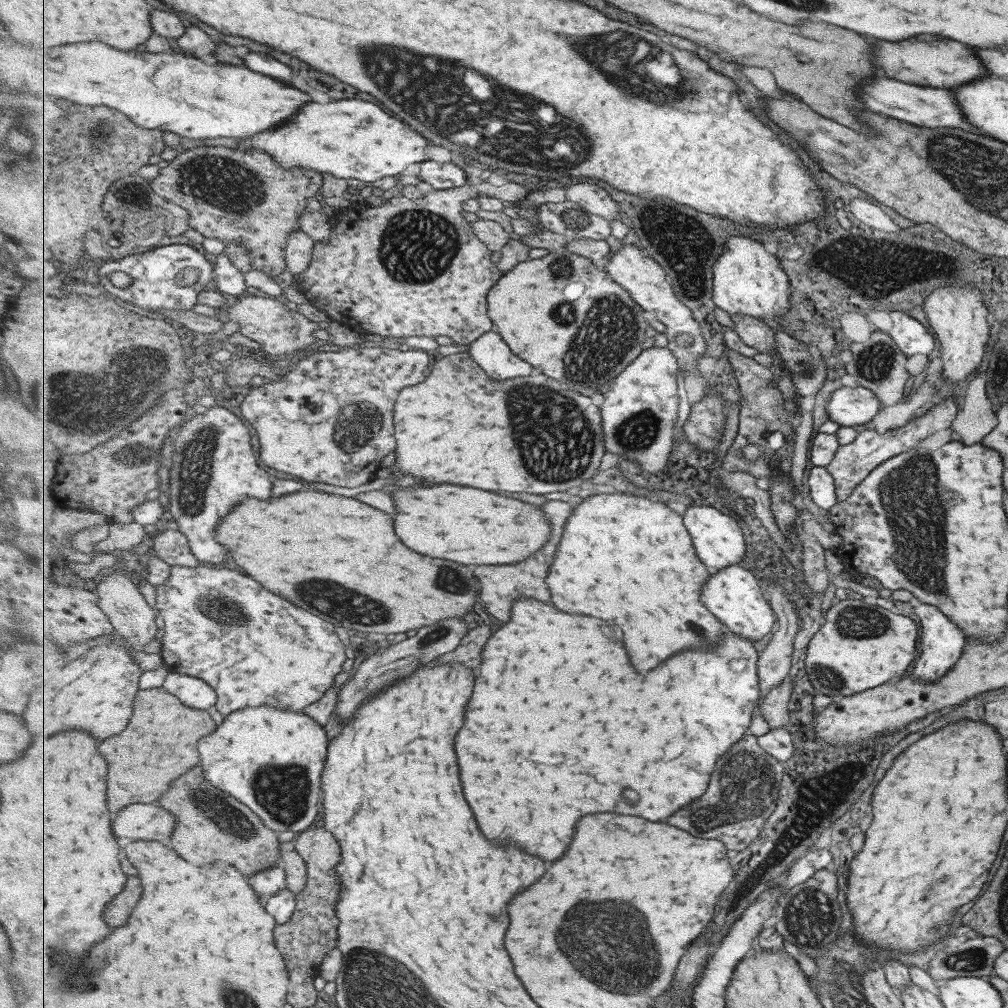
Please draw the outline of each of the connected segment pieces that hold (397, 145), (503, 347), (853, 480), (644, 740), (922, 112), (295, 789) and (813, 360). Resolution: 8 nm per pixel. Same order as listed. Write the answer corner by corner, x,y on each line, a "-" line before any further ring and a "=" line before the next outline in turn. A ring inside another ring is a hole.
337,100
337,102
329,102
329,104
309,102
309,104
301,106
299,112
295,116
291,116
291,120
287,124
283,124
275,130
261,132
257,136
240,138
238,148
263,150
269,156
273,156
285,170
307,168
307,170
315,170
319,173
327,172
327,174
333,174
333,176
345,180
356,178
368,183
377,182
385,177
397,176
397,174
405,172
411,164
419,165
428,160
425,154
427,138
423,134
415,132
411,126
403,124
401,120
391,118
377,104
365,102
365,100
=
487,332
470,344
467,350
491,378
509,380
519,376
529,376
533,372
531,364
517,358
505,340
497,332
=
953,396
943,403
933,405
926,414
915,418
901,427
894,427
889,430
863,430
857,433
857,436
845,445
839,445
833,459
825,466
829,475
833,477
835,489
835,500
841,502
848,498
859,484
877,465
885,460
906,452
920,440
929,436
937,430
949,429
950,423
956,416
955,401
=
533,598
519,600
517,608
513,608
513,620
505,624
499,632
495,632
491,642
485,646
481,676
475,682
473,704
469,704
469,724
461,730
461,736
457,736
459,740
457,754
461,756
461,778
465,780
465,796
469,796
469,804
473,812
477,812
477,820
485,836
489,836
489,840
493,840
493,844
497,846
501,844
517,846
533,856
543,858
545,862
555,862
569,850
573,836
577,832
577,822
587,814
619,812
629,816
645,816
647,820
661,822
673,816
679,808
701,798
709,788
711,774
715,772
719,758
723,758
748,733
761,699
758,672
760,654
755,650
753,640
747,640
741,634
735,634
728,629
724,632
729,634
729,640
725,640
725,644
721,644
715,652
711,650
683,652
681,656
673,656
669,664
661,664
661,668
649,674
639,674
629,662
627,650
623,646
623,632
619,626
591,616
565,614
=
877,78
875,82
871,82
863,88
861,100
869,110
891,116
891,118
907,122
907,124
925,126
925,128
959,128
959,130
965,130
965,132
971,132
971,134
983,134
963,118
963,112
957,104
955,96
947,90
921,88
921,86
903,84
903,82
889,80
889,78
=
257,706
231,712
217,730
200,740
201,767
205,778
254,810
267,827
280,832
303,832
319,816
324,770
328,762
329,736
323,725
304,711
=
773,328
777,335
778,352
781,364
791,370
795,376
796,392
801,398
815,395
822,387
825,378
825,360
820,356
813,356
807,344
791,337
784,330

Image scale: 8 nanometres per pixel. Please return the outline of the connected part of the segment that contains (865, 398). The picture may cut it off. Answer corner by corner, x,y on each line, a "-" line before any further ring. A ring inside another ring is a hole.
839,387
831,392
825,412
829,421
839,427
851,427
874,421
880,412
877,398
863,387

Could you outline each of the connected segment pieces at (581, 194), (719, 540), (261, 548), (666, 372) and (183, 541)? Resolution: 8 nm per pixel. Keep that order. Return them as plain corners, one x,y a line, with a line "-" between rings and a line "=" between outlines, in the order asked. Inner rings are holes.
581,182
563,189
565,190
565,200
605,218
607,222
615,219
620,219
622,222
627,220
622,213
620,204
612,196
609,196
607,190
603,190
595,184
=
688,506
684,516
685,526
687,526
689,534
696,545
697,554
704,561
708,568
712,571
723,570
735,564
742,565
743,558
747,554
747,542
745,542
745,534
741,530
741,526
737,524
737,520
728,516
725,510
719,510
712,506
=
309,490
309,492
297,492
297,494
289,494
289,496
283,496
283,498
275,498
273,502
261,502
261,500
245,500
245,504
241,508
237,508
237,512
233,512
233,516
225,518
222,524
215,530
215,536
217,541
221,541
227,549
229,549
229,555
233,554
235,562
245,568
245,572
249,576
253,576
255,580
263,582
265,588
269,588
271,592
277,592
279,596
285,596
287,600
293,600
293,604
301,604
301,608
309,608
309,612
317,612
317,616
325,616
325,620
333,622
336,626
343,626
343,628
349,628
349,630
359,630
359,632
379,632
379,634
401,634
401,632
407,632
407,630
417,630
417,628
423,628
423,626
429,626
429,624
437,624
441,620
447,620
447,618
465,618
471,608
477,604
477,578
475,574
463,566
463,564
457,564
453,560
437,560
437,558
431,558
431,556
423,556
415,550
411,550
409,546
405,546
401,542
401,538
397,536
395,532
395,520
385,514
383,510
377,510
365,502
359,502
355,498
345,498
345,496
333,496
333,494
327,494
327,492
315,492
315,490
-
439,566
441,566
441,574
445,570
445,582
441,584
447,584
447,586
441,586
439,588
=
652,346
621,372
601,406
607,452
638,462
641,470
650,475
666,471
669,458
674,454
675,420
681,406
679,393
682,387
677,382
679,370
678,358
669,348
=
159,529
154,539
153,550
171,566
195,567
203,564
193,554
187,535
179,529

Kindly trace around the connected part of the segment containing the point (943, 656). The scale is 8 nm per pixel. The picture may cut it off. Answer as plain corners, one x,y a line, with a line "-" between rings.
913,603
913,612
919,618
919,656
911,670
910,676
921,682
937,682
945,672
949,671
961,656
964,635
945,614
939,612
933,604

